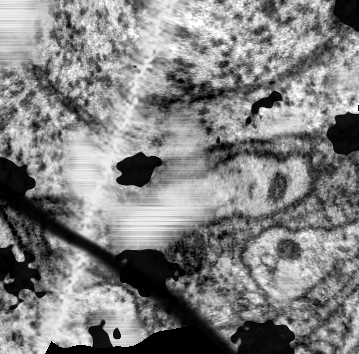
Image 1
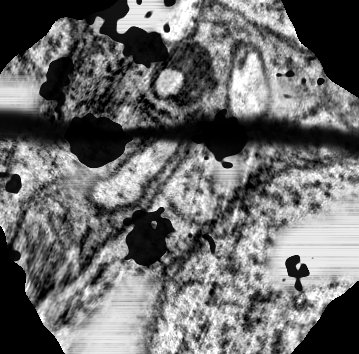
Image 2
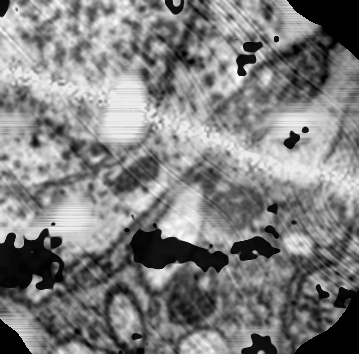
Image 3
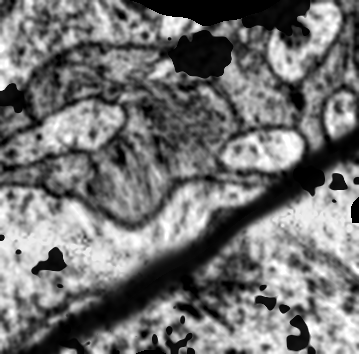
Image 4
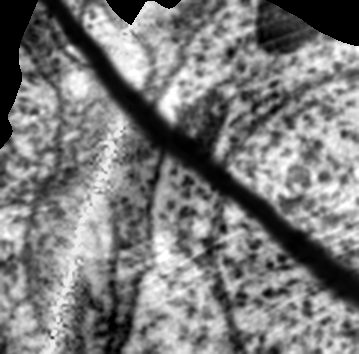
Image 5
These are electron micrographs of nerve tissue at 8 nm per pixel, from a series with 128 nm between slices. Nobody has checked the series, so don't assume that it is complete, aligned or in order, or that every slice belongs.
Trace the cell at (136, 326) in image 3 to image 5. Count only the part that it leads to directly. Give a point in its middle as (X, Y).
(99, 28)

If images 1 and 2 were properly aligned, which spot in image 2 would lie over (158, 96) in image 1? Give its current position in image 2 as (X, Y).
(239, 221)

